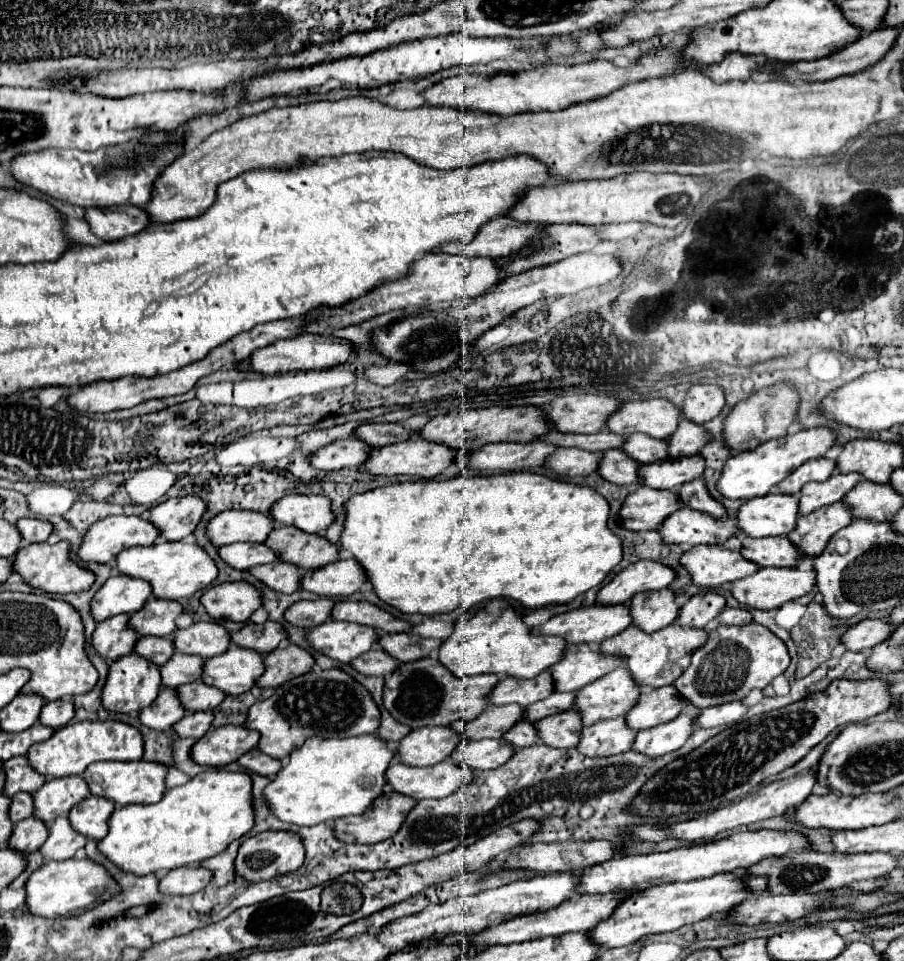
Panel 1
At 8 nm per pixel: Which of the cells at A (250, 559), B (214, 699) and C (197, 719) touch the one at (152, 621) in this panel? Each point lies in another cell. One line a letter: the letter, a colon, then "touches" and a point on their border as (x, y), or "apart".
A: apart
B: apart
C: apart

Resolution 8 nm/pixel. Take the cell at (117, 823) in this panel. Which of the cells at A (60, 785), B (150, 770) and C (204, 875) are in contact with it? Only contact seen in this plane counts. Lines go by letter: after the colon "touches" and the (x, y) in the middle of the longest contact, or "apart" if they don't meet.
A: apart
B: touches (142, 803)
C: touches (186, 865)

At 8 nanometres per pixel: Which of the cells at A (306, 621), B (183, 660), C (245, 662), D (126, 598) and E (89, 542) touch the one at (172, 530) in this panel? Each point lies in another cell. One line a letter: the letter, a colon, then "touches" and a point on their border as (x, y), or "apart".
A: apart
B: apart
C: apart
D: apart
E: touches (152, 525)

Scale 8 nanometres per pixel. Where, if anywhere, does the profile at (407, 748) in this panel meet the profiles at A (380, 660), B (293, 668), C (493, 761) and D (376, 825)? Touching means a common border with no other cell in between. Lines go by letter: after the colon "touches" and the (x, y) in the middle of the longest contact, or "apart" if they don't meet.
A: apart
B: apart
C: touches (455, 748)
D: apart

